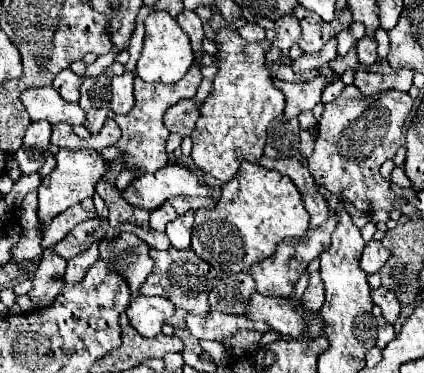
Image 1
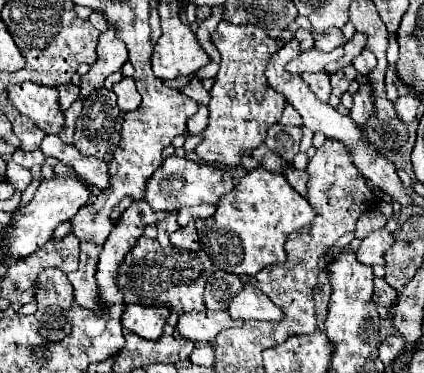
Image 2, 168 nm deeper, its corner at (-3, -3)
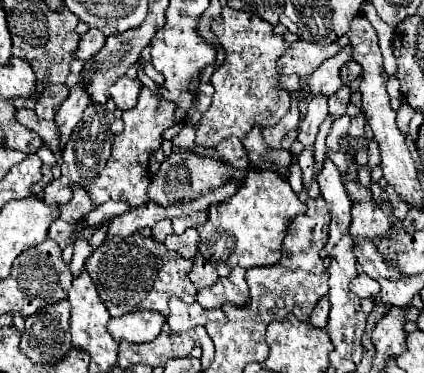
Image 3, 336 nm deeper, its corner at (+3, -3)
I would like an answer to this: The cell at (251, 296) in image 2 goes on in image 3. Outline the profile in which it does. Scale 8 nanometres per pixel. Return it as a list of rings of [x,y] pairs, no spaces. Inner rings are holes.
[[[237,267],[231,271],[231,275],[217,279],[213,287],[199,289],[195,301],[205,309],[221,309],[225,303],[235,303],[237,307],[243,307],[245,303],[249,303],[245,269]]]

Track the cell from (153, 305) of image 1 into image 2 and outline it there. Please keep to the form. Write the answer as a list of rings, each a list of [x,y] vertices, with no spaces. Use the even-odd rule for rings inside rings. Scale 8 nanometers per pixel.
[[[131,303],[125,307],[121,323],[125,329],[137,333],[143,339],[159,339],[163,335],[163,325],[169,319],[169,309],[163,305],[145,307]]]

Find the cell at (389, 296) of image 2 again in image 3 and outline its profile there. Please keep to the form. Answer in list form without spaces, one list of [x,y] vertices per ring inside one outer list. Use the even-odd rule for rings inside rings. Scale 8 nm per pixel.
[[[365,273],[357,275],[351,283],[349,283],[349,289],[359,297],[359,299],[365,299],[365,297],[373,297],[379,293],[379,283],[371,277],[367,277]]]

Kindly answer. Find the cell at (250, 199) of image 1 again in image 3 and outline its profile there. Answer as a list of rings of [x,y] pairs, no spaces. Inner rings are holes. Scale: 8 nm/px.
[[[249,171],[243,187],[229,197],[225,203],[213,205],[209,209],[209,219],[201,225],[197,249],[221,277],[229,275],[233,267],[265,267],[275,265],[281,259],[281,243],[287,235],[287,227],[295,215],[305,211],[305,203],[293,193],[291,185],[283,181],[277,171]]]

